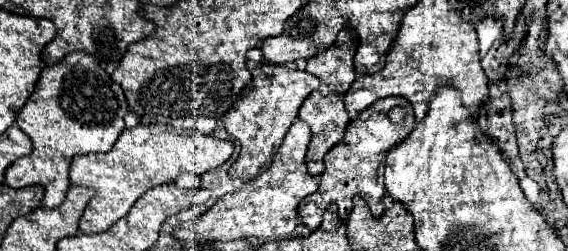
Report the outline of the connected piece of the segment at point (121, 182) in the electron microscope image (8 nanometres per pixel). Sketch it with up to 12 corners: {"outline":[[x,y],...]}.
{"outline":[[161,125],[71,161],[91,187],[79,229],[107,231],[151,187],[203,175],[231,141]]}

